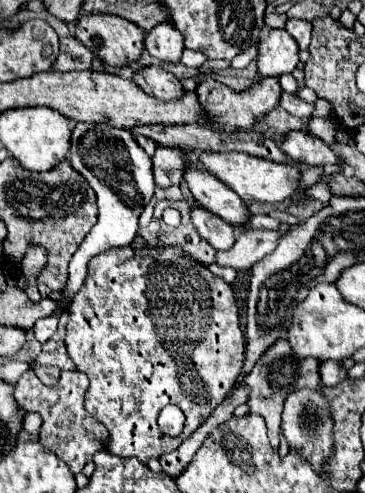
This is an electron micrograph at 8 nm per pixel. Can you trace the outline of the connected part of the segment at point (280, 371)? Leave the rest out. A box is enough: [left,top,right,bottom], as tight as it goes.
[246,339,320,449]

